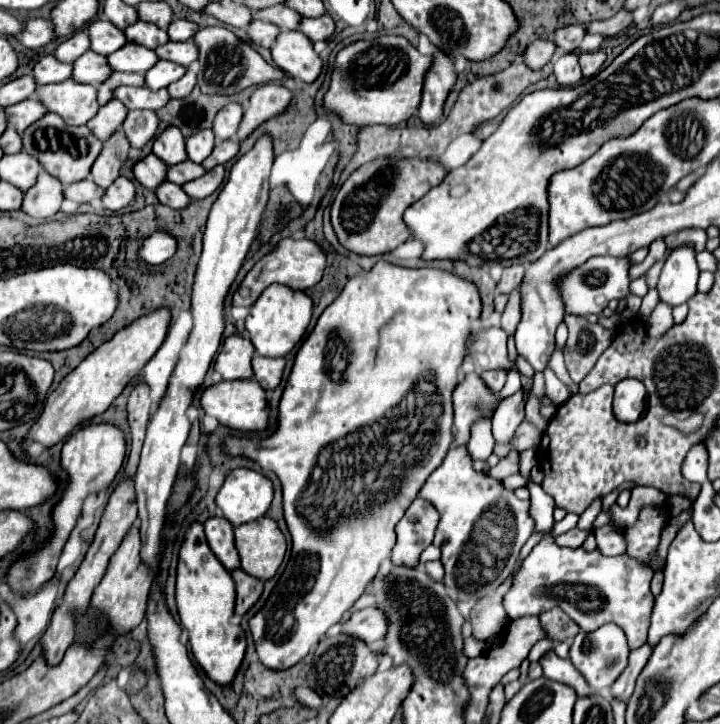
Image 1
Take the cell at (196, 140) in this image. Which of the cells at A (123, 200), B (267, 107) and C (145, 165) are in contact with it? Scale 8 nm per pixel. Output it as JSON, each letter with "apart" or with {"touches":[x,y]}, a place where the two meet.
{"A":"apart","B":"apart","C":"apart"}

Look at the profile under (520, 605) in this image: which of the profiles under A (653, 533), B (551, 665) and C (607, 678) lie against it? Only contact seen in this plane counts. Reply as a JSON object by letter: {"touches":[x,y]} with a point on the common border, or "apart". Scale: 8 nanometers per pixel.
{"A":{"touches":[637,558]},"B":"apart","C":{"touches":[613,623]}}

